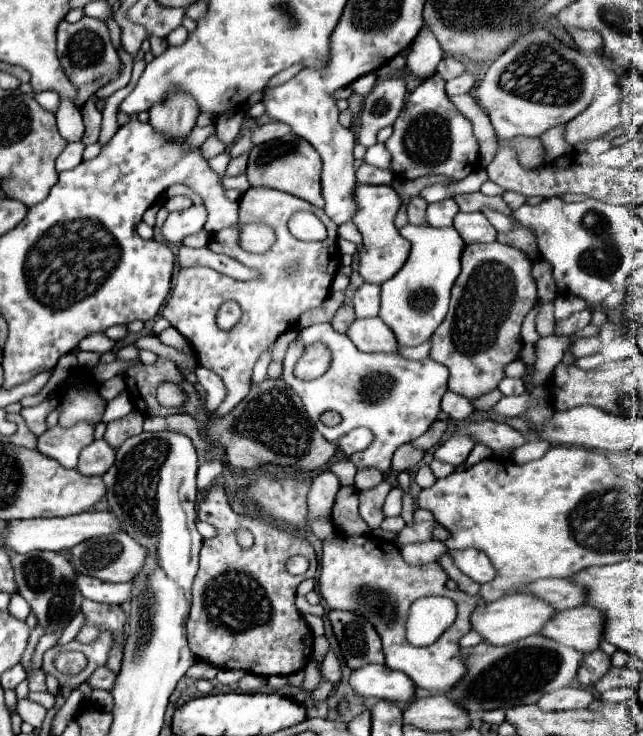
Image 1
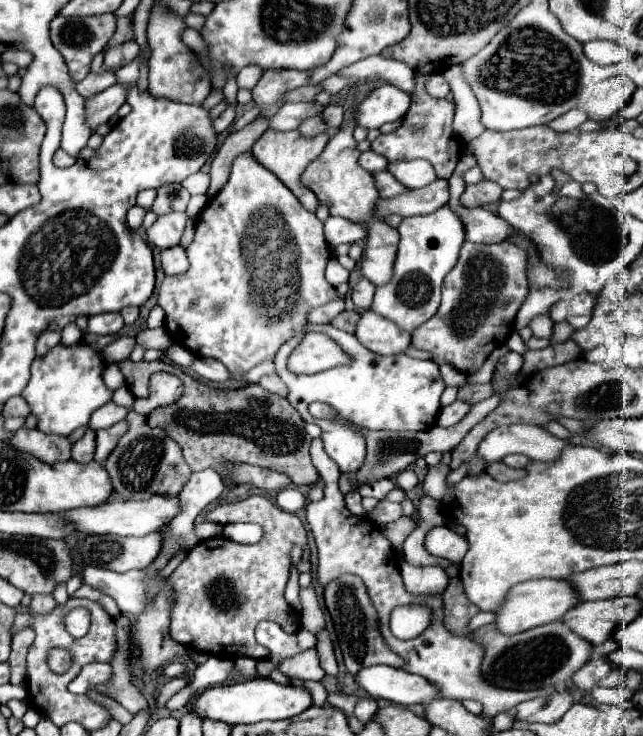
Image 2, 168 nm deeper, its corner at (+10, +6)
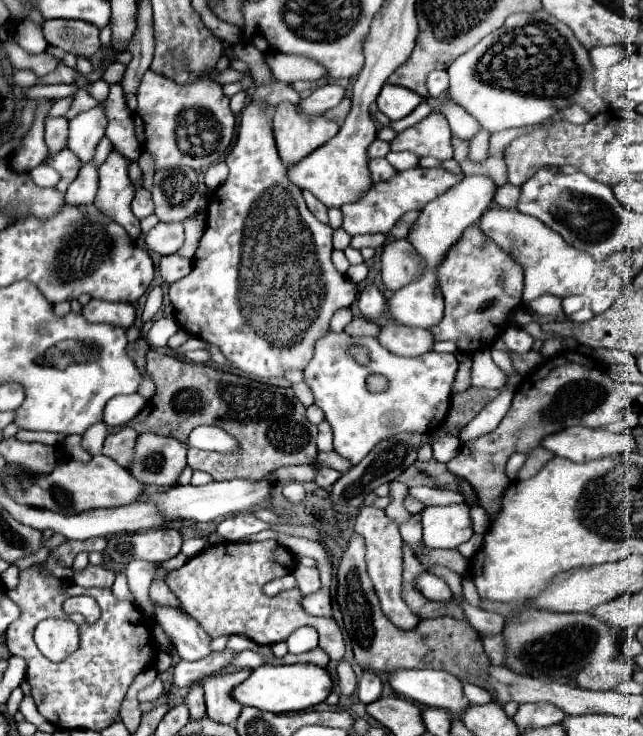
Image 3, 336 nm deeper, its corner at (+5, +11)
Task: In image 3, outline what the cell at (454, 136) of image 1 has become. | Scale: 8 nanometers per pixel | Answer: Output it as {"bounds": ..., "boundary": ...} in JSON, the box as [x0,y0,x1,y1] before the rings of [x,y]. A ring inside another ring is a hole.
{"bounds":[390,113,452,161],"boundary":[[[430,113],[418,125],[402,131],[390,145],[392,151],[410,151],[418,157],[436,157],[438,161],[452,159],[452,143],[450,143],[450,127],[446,117],[438,113]]]}

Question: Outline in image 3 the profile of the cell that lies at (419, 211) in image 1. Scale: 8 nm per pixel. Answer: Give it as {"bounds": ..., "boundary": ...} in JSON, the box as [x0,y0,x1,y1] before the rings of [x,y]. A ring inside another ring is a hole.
{"bounds":[368,159,396,183],"boundary":[[[370,159],[368,169],[370,169],[370,177],[374,183],[388,181],[396,173],[396,169],[386,159]]]}

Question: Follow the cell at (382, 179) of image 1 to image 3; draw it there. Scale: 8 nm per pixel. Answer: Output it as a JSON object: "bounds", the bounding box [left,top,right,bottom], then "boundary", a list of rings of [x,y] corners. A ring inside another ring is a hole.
{"bounds":[368,139,390,159],"boundary":[[[376,139],[376,141],[372,141],[372,143],[370,143],[370,147],[368,147],[368,157],[370,157],[370,159],[386,157],[386,155],[388,155],[388,151],[390,151],[390,143]]]}

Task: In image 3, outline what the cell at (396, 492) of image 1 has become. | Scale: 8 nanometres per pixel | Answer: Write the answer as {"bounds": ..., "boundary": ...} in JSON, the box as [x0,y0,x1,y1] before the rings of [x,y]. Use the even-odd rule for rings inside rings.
{"bounds":[410,487,464,505],"boundary":[[[412,487],[410,495],[420,499],[424,505],[452,505],[464,501],[464,495],[460,491],[438,487]]]}

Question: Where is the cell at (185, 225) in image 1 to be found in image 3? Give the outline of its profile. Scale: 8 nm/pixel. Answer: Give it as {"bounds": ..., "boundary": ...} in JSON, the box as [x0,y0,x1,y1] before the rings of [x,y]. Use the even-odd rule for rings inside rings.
{"bounds":[144,223,184,255],"boundary":[[[158,223],[144,237],[146,247],[158,255],[174,255],[184,243],[182,223]]]}

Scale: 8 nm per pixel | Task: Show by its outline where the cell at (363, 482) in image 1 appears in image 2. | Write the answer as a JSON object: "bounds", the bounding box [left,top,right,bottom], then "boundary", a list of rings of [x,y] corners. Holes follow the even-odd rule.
{"bounds":[359,478,395,500],"boundary":[[[381,478],[381,480],[377,480],[375,484],[361,486],[361,488],[359,488],[359,494],[361,494],[362,497],[374,497],[383,500],[385,494],[387,494],[389,490],[393,490],[393,488],[395,488],[395,486],[393,486],[393,482],[391,482],[389,478]]]}

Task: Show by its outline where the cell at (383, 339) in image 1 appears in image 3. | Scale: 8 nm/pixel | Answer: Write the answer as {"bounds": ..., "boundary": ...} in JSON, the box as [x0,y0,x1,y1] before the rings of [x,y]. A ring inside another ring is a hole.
{"bounds":[378,323,434,357],"boundary":[[[388,323],[382,327],[378,341],[394,355],[404,355],[404,357],[418,357],[428,351],[432,351],[434,337],[426,329],[418,327],[406,327],[398,323]]]}

